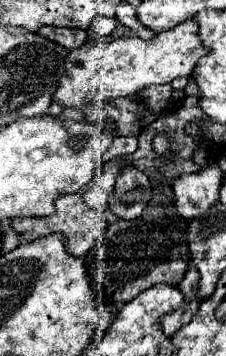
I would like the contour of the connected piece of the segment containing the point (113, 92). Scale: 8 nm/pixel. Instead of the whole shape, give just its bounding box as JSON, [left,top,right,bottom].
[53,20,205,108]

